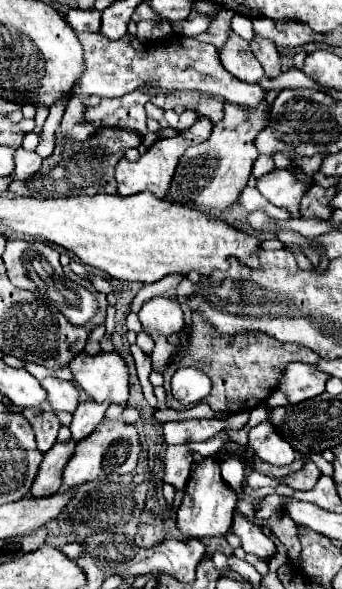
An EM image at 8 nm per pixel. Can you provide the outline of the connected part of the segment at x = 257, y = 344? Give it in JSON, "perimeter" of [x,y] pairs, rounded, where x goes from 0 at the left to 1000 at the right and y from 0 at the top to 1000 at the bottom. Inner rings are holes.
{"perimeter":[[[564,533],[558,540],[558,570],[553,587],[529,604],[512,604],[494,621],[477,628],[482,642],[482,662],[488,662],[488,689],[512,696],[547,696],[553,689],[523,686],[500,672],[500,638],[512,625],[529,621],[564,621],[594,628],[617,642],[617,666],[594,676],[599,686],[611,686],[629,699],[687,703],[705,696],[740,696],[746,689],[775,686],[775,679],[792,672],[792,666],[816,655],[816,642],[827,638],[827,628],[839,618],[857,615],[898,615],[921,618],[933,615],[933,601],[921,601],[909,591],[874,587],[874,584],[827,584],[781,567],[687,567],[687,574],[664,567],[629,567],[617,553],[594,547],[588,533]]]}

